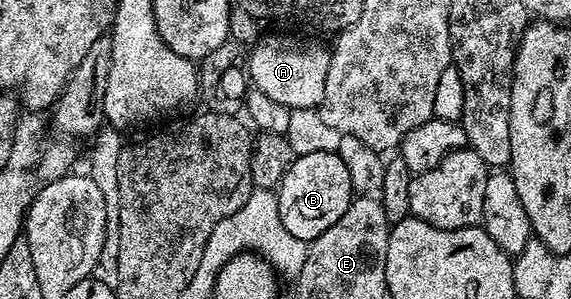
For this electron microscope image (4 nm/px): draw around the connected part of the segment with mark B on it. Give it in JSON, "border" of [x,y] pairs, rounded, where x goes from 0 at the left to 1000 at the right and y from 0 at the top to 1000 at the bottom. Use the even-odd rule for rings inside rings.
{"border":[[[545,505],[545,518],[515,522],[510,559],[496,585],[490,622],[483,635],[483,652],[489,679],[489,732],[496,732],[496,759],[503,759],[503,773],[510,773],[517,799],[536,813],[566,786],[566,773],[573,773],[580,746],[594,746],[601,706],[608,706],[622,656],[615,585],[608,579],[608,545],[601,545],[601,532],[588,508],[573,505]]]}

